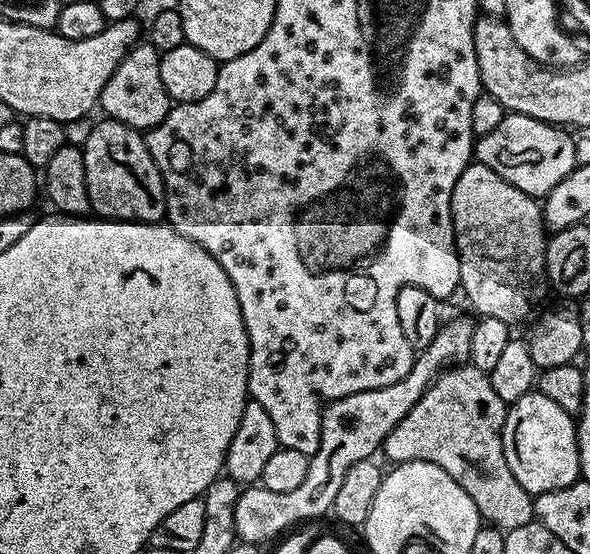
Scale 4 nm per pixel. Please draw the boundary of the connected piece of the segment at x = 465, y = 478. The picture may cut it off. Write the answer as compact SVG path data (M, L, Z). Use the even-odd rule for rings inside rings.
M467 363L438 374L437 379L430 384L430 390L392 427L386 436L384 453L391 457L391 462L427 461L436 463L436 467L444 467L468 495L472 495L472 503L476 503L478 514L483 522L489 523L493 528L515 529L524 527L534 517L534 497L520 483L516 483L516 475L512 475L512 467L508 467L508 459L504 459L504 443L502 442L502 428L506 422L507 402L492 391L489 376L481 373L473 365Z

